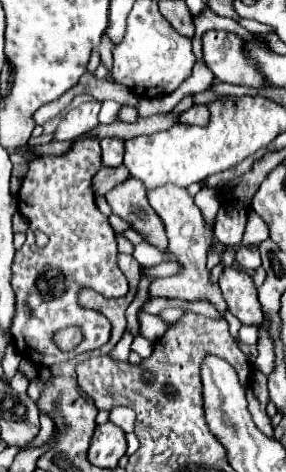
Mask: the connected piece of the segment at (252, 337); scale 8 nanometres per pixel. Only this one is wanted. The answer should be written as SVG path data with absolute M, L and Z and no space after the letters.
M242 325L240 329L240 339L244 343L258 343L258 327L256 325Z

